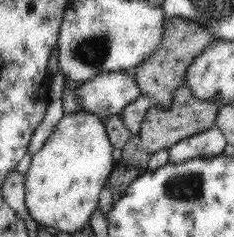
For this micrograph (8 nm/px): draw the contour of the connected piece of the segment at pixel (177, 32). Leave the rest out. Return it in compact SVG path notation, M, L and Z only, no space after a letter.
M172 18L172 19L166 19L165 22L165 33L164 36L162 36L162 42L160 42L160 46L154 50L152 54L150 54L148 57L145 58L144 62L141 63L141 66L138 66L136 70L133 70L134 72L134 79L136 79L136 83L138 83L138 88L140 88L140 92L142 95L147 96L148 98L151 98L151 102L153 105L159 105L163 108L167 108L172 104L173 102L173 94L176 92L176 90L182 88L182 86L185 86L186 84L186 74L189 72L190 66L193 65L195 62L197 56L200 56L202 53L205 52L206 49L209 48L209 46L214 42L214 37L212 37L212 31L208 31L208 27L204 27L202 25L198 25L197 23L192 23L192 21L185 20L184 18Z

